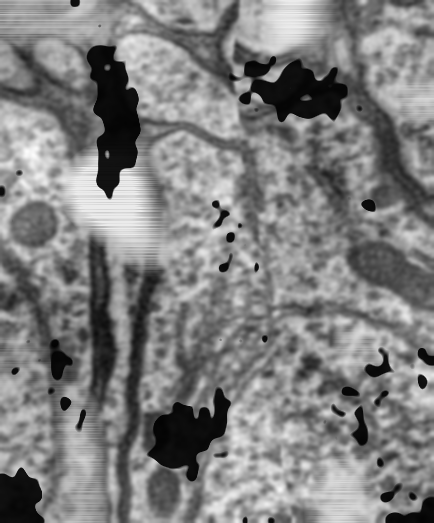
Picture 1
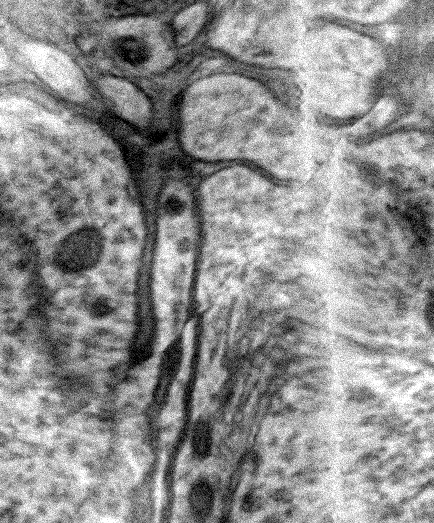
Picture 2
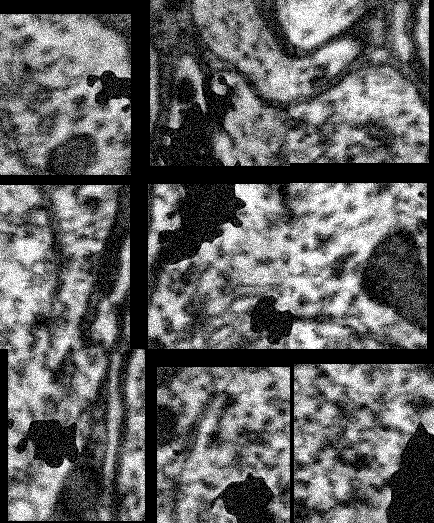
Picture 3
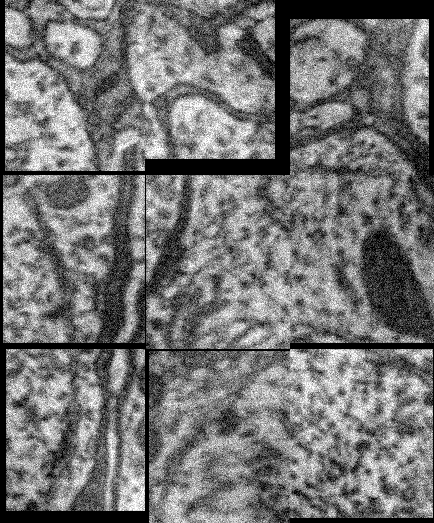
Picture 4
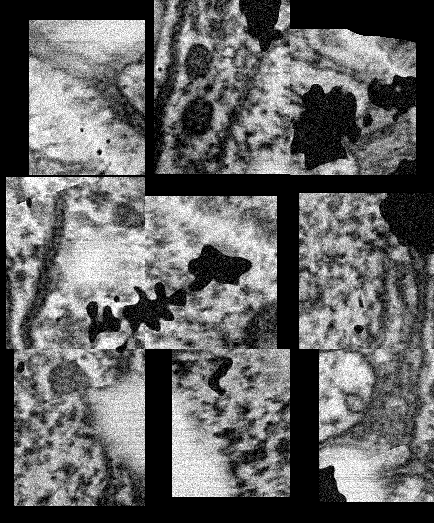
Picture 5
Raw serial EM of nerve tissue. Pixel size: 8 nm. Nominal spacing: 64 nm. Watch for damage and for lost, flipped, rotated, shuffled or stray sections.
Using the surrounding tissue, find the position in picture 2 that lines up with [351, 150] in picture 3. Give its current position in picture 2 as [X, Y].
[392, 214]

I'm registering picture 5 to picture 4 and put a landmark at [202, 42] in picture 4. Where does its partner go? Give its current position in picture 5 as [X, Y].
[100, 88]

